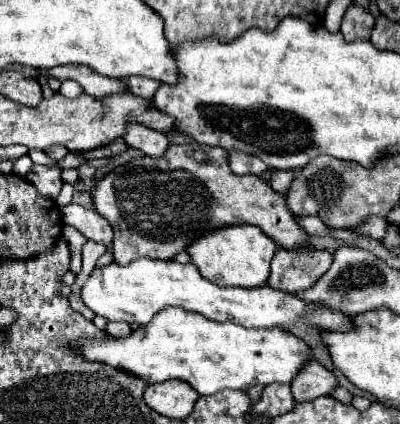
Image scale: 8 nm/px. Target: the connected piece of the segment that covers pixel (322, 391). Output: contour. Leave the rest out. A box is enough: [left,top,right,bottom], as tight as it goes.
[290,361,336,403]

